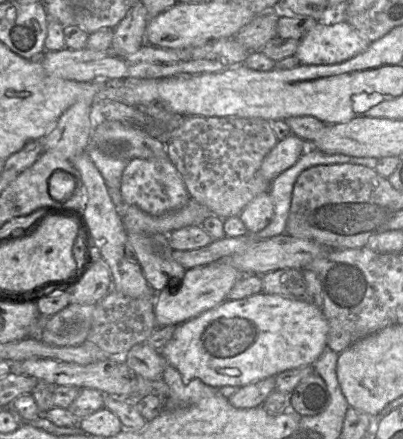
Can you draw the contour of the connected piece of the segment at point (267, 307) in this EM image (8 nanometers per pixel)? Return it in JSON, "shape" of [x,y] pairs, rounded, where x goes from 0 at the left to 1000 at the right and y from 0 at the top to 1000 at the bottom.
{"shape":[[[643,667],[605,681],[561,683],[538,699],[467,729],[442,743],[427,772],[397,797],[412,825],[439,841],[457,863],[494,863],[511,877],[548,884],[553,879],[603,882],[658,861],[749,834],[777,831],[811,790],[814,736],[801,718],[799,702],[792,702],[759,683],[730,683],[695,672]]]}

